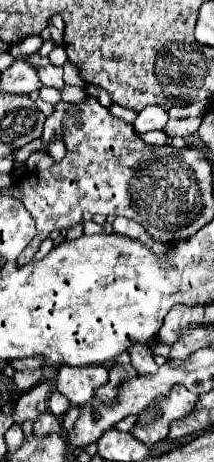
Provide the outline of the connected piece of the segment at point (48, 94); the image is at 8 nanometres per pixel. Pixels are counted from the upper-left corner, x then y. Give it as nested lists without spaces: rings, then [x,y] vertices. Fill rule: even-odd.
[[[43,86],[40,89],[39,96],[44,101],[49,102],[53,105],[57,104],[58,102],[62,100],[60,91],[53,87],[48,87],[48,86]]]

